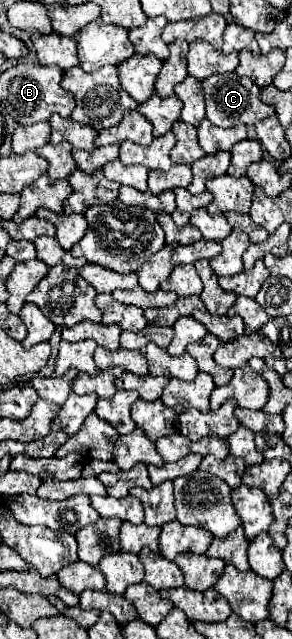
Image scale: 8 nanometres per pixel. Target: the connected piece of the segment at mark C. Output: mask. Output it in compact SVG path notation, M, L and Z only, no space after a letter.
M235 71L207 77L203 81L203 93L205 93L205 105L207 105L207 119L219 127L239 125L239 121L243 125L255 125L255 121L275 113L271 105L259 101L259 87L249 77L239 77Z

